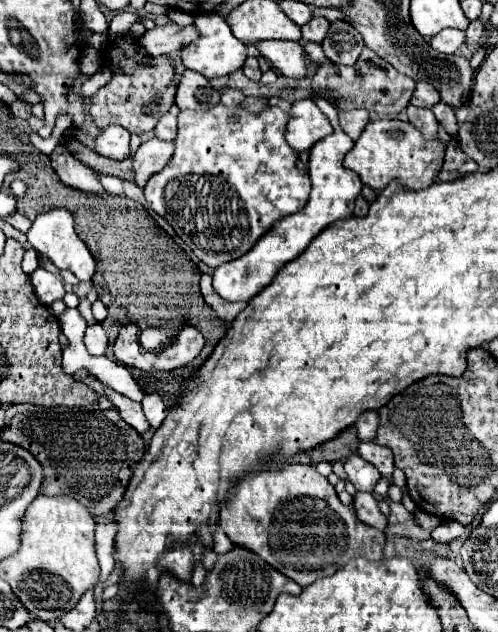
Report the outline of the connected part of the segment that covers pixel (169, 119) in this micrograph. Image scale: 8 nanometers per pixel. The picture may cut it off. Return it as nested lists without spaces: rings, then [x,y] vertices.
[[[174,105],[156,125],[154,129],[154,135],[160,137],[160,139],[166,139],[166,141],[174,141],[176,139],[176,115],[178,115],[178,107]]]

